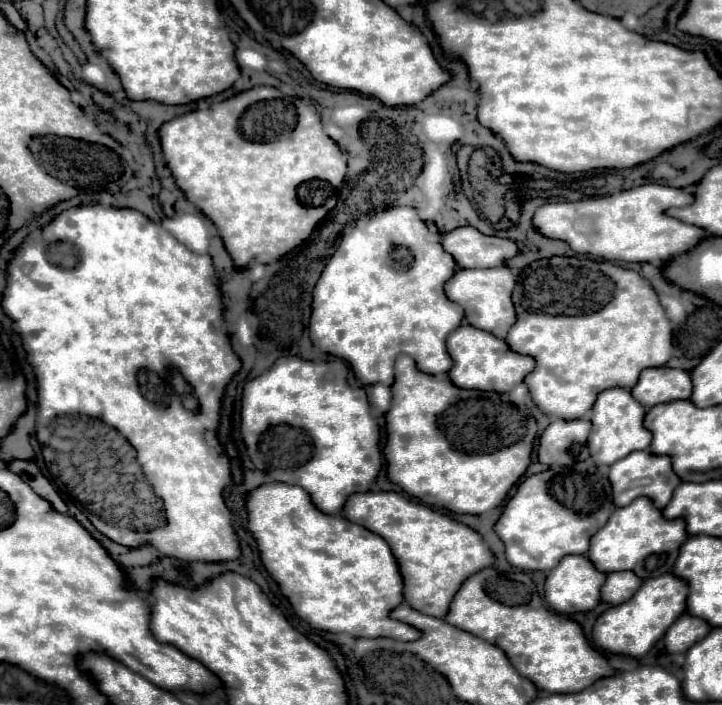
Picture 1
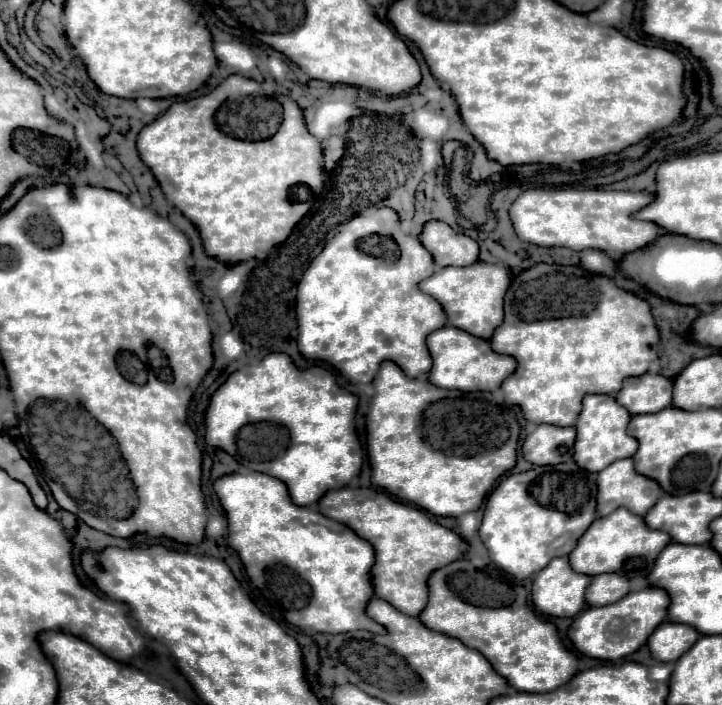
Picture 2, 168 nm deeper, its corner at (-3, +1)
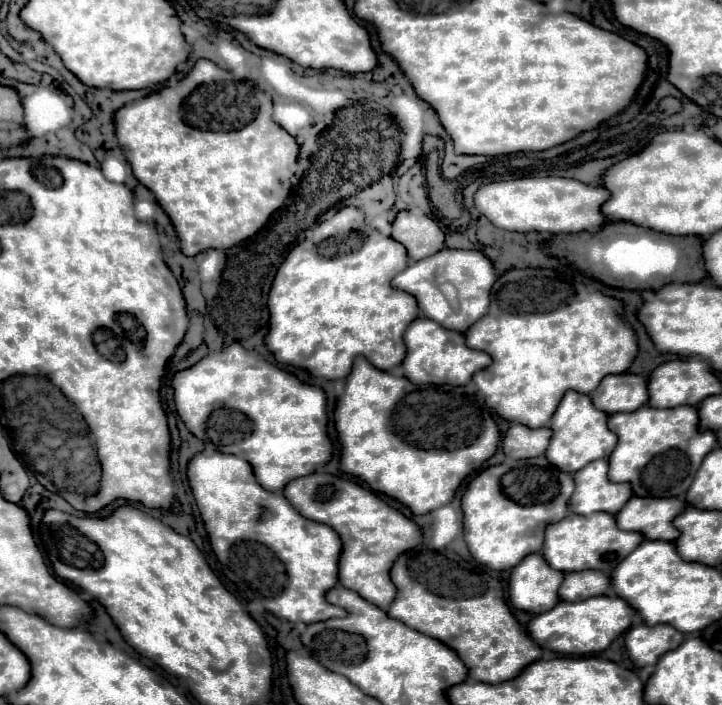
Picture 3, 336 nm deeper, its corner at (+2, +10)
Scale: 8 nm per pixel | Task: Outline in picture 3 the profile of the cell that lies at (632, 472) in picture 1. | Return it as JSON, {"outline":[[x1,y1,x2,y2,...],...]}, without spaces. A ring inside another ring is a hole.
{"outline":[[605,458,595,460,575,472,577,488,573,500,569,500,569,510,577,514,593,512,613,512,617,514,631,498,633,486,629,482,617,484,607,478,609,462]]}

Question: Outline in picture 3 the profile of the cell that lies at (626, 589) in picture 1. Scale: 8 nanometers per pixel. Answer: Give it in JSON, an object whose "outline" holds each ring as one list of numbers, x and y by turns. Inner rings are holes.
{"outline":[[593,570,565,574,565,582,559,588,561,600,569,602,603,596,607,592,611,592,611,578,603,572,593,572]]}

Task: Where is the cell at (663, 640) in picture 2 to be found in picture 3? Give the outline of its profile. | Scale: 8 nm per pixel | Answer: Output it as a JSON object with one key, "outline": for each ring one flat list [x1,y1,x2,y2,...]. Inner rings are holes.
{"outline":[[639,622,631,626,629,632,625,634,627,652,637,666,657,664,657,660,665,652,677,648,681,642,683,642,683,634,669,624,647,626]]}

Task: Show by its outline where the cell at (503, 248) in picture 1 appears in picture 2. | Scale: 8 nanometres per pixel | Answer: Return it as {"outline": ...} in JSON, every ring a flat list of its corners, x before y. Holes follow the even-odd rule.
{"outline":[[426,221,420,233,420,241,432,253,438,267,464,267,478,261,478,243,442,221]]}

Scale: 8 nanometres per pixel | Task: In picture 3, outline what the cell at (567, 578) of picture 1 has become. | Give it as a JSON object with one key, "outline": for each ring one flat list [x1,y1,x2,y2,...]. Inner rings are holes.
{"outline":[[543,554,525,556,517,568,513,568,509,578,509,600,515,608,533,614,547,612,555,608,559,598,559,586,565,574,561,570,549,568]]}

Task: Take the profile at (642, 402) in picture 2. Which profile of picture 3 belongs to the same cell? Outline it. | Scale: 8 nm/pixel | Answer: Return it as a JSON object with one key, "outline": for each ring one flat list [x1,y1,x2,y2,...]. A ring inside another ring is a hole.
{"outline":[[611,374,605,376,599,388,593,390,589,396,593,404,607,414,635,412,649,400,647,380,637,374]]}

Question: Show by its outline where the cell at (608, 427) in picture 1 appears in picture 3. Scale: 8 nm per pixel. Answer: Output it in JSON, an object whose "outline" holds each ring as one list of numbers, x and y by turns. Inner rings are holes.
{"outline":[[573,390,567,392,551,420,553,440,545,456,549,458,551,464,565,468,565,472,577,472,593,460,607,458,609,452,613,452,613,448,617,446,617,434,609,432,607,420,609,420,609,414,599,410,587,394,579,394]]}

